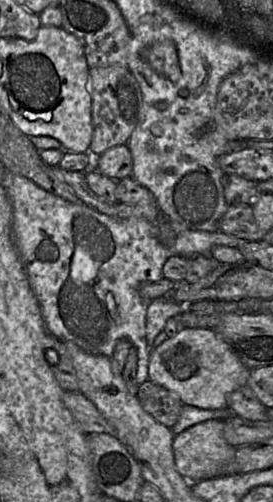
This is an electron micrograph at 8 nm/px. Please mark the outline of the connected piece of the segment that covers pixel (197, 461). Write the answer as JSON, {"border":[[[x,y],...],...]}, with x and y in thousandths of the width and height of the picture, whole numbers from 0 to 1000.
{"border":[[[766,835],[637,867],[634,904],[652,940],[689,958],[718,962],[817,948],[824,930],[853,914],[864,892],[817,869],[821,837]]]}

